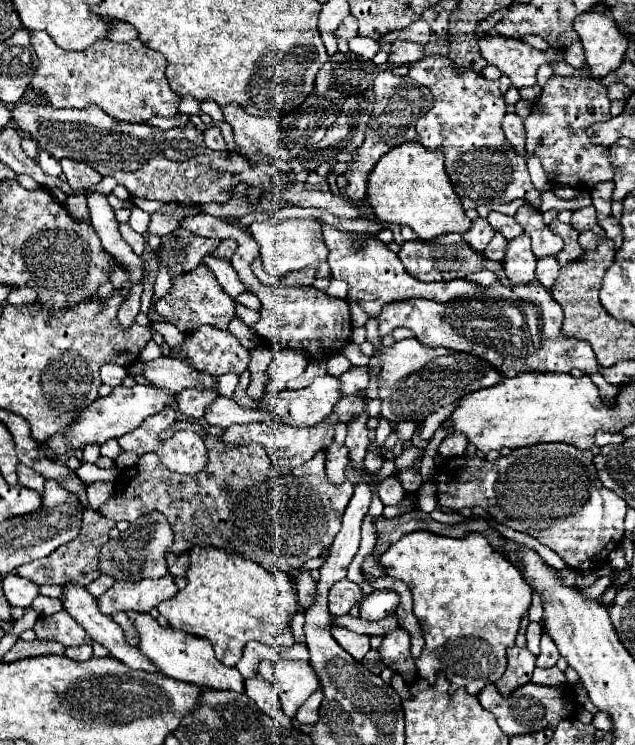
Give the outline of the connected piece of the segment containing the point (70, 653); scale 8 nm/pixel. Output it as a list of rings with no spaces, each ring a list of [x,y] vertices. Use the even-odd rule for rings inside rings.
[[[79,645],[79,647],[69,647],[65,649],[65,655],[77,661],[85,661],[91,657],[91,645]]]

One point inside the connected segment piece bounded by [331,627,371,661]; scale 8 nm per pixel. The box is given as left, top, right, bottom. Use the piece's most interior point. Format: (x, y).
(356, 645)

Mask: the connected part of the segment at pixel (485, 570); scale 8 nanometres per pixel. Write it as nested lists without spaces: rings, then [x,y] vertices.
[[[415,531],[397,543],[393,543],[379,561],[387,565],[387,575],[403,579],[413,593],[415,615],[423,629],[425,647],[415,659],[419,677],[435,683],[437,675],[443,673],[451,681],[451,691],[465,687],[471,695],[477,695],[487,683],[495,683],[507,669],[505,649],[515,645],[515,635],[523,613],[531,607],[533,589],[523,581],[511,561],[495,551],[481,533],[471,533],[465,539],[441,537],[429,531]]]

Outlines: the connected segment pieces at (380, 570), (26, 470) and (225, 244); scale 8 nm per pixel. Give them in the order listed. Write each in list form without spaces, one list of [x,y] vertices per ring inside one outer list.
[[[369,555],[369,557],[363,561],[361,569],[363,569],[365,573],[373,575],[373,577],[381,577],[381,575],[385,575],[385,567],[383,567],[383,565],[373,557],[373,555]]]
[[[17,465],[17,477],[19,477],[19,483],[21,485],[25,485],[25,487],[29,487],[29,489],[33,489],[33,491],[43,491],[43,487],[45,487],[45,477],[43,475],[39,475],[37,471],[33,471],[31,467],[25,467],[25,465]]]
[[[225,239],[225,241],[221,241],[221,245],[213,251],[213,257],[231,259],[231,255],[235,253],[235,249],[237,249],[237,241],[235,241],[235,239]]]

